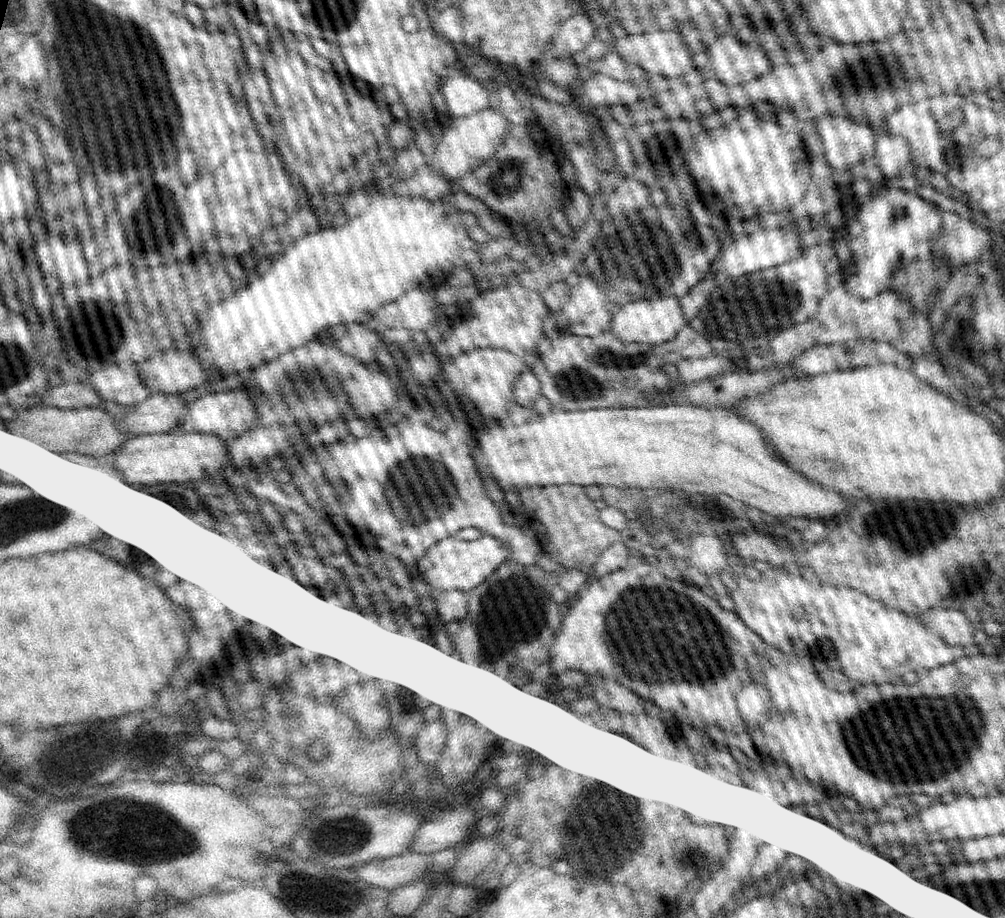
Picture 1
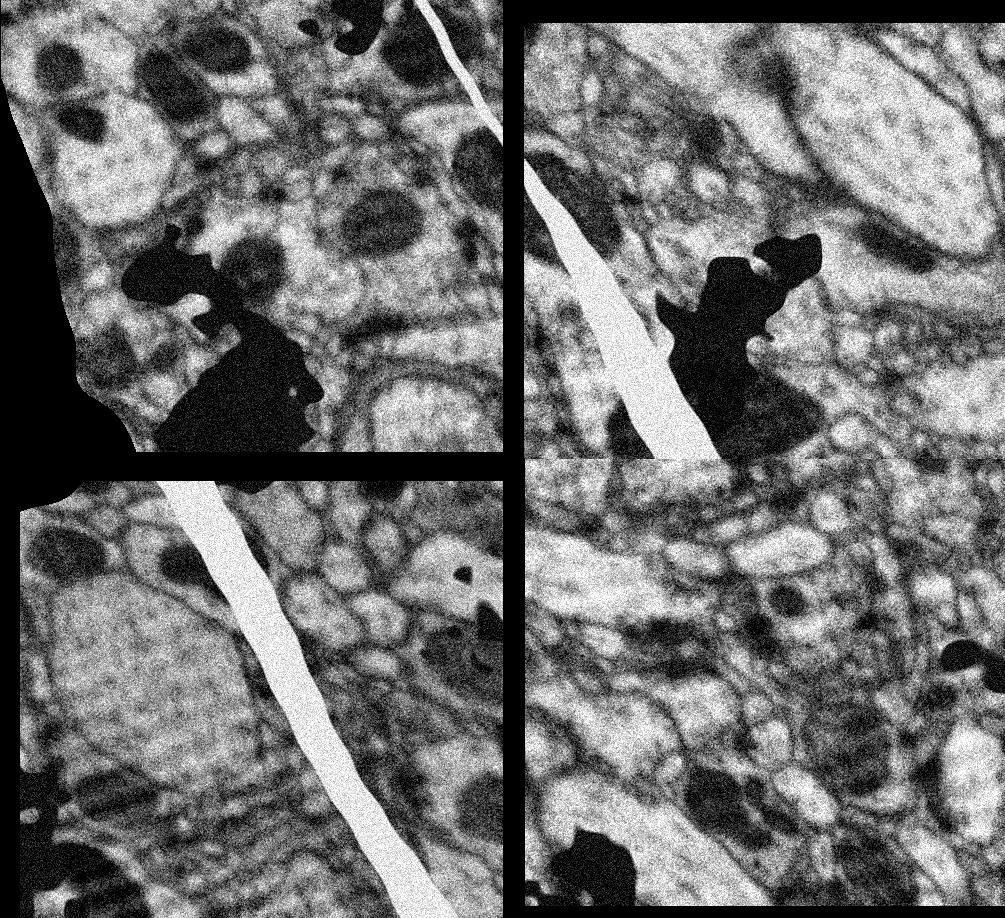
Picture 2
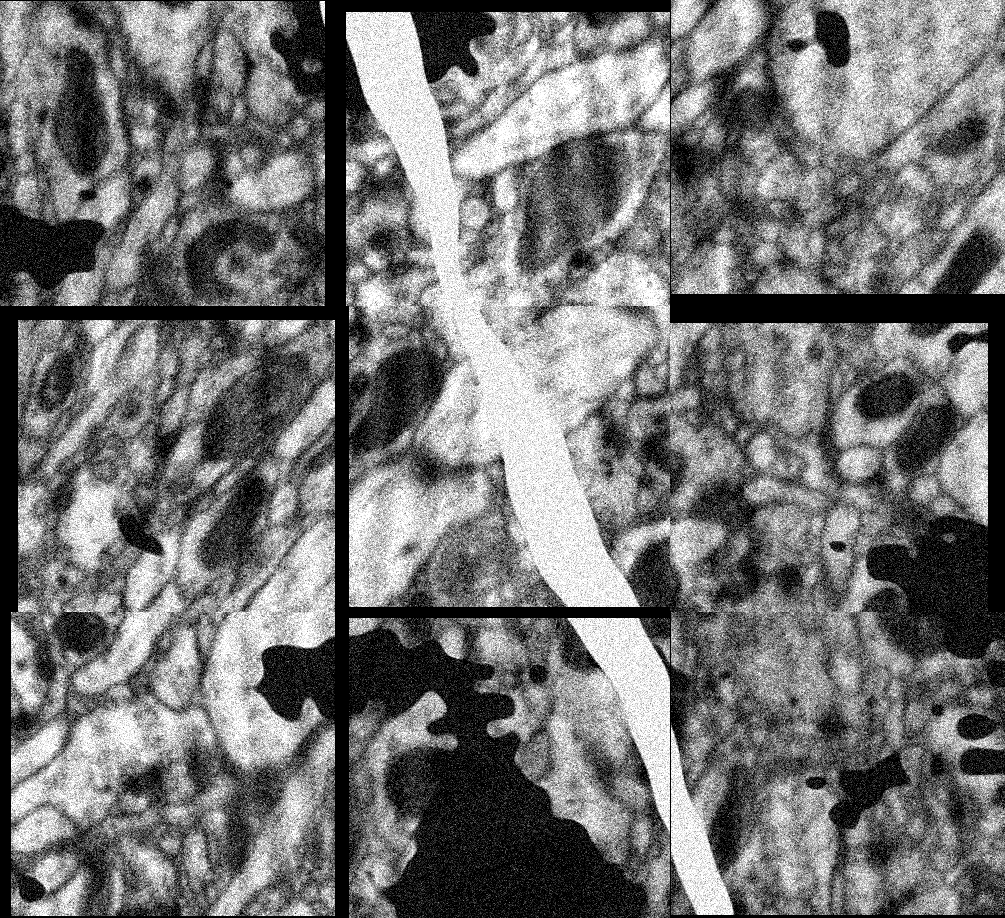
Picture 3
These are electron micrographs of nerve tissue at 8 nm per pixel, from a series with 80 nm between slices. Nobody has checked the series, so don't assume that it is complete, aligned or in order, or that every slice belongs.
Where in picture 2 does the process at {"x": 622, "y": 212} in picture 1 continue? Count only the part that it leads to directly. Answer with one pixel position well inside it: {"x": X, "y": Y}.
{"x": 891, "y": 699}

